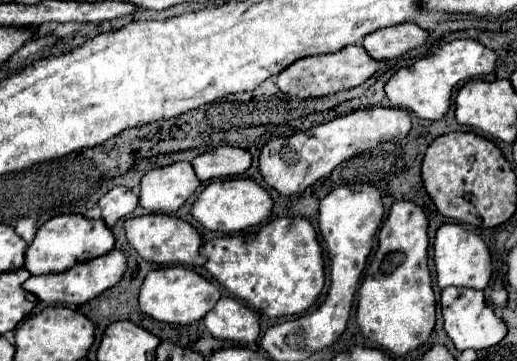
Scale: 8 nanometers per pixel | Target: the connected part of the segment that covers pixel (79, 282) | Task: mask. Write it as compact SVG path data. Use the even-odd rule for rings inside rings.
M112 250L110 254L104 254L100 258L94 258L90 262L84 262L80 266L74 266L66 272L60 274L46 274L46 276L30 276L24 282L24 290L36 294L42 302L48 304L84 304L100 294L104 294L106 290L110 290L114 284L118 284L122 280L122 274L126 270L126 256L120 250Z

